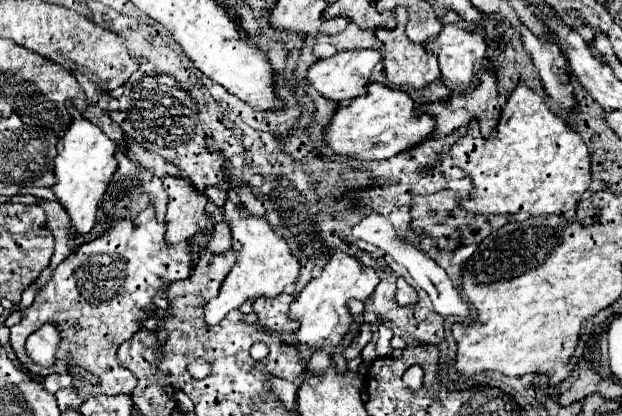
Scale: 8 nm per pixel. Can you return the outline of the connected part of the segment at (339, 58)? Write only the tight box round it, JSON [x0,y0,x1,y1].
[309,49,381,103]

